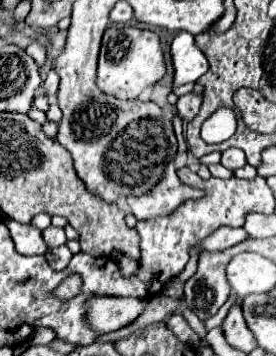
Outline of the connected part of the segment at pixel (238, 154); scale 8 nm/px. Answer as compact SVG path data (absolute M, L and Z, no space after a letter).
M226 149L222 153L222 165L228 167L228 169L238 169L238 167L244 167L246 159L244 159L244 151L242 149Z

